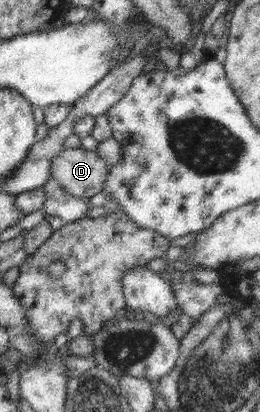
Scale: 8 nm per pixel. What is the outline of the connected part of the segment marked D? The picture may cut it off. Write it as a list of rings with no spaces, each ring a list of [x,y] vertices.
[[[63,148],[52,160],[51,178],[70,195],[90,198],[103,191],[109,170],[97,152]]]

